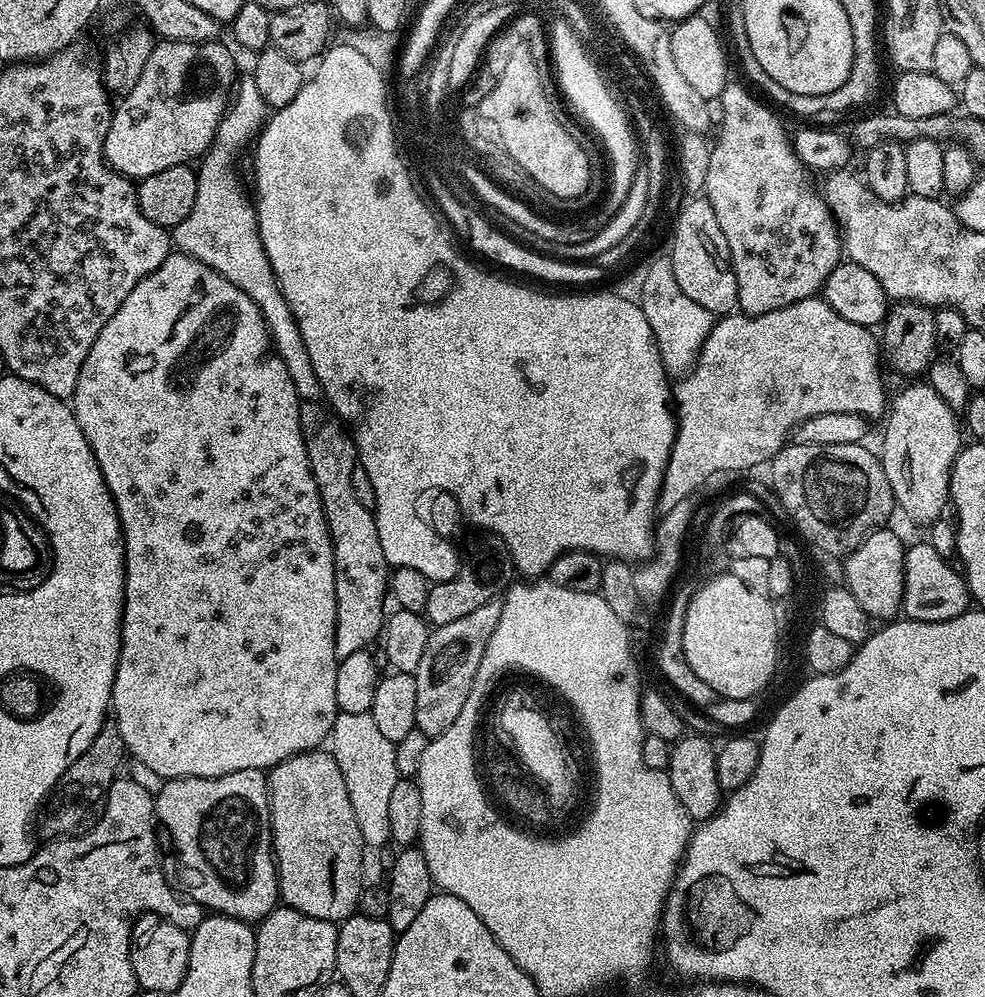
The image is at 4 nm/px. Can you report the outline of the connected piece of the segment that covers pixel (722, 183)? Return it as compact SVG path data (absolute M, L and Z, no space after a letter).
M729 82L718 99L722 102L722 122L718 126L720 137L714 140L710 154L710 170L706 170L703 195L710 202L710 206L714 206L714 216L718 218L718 223L722 226L722 232L726 236L726 243L730 248L732 272L737 276L739 311L745 316L761 316L762 314L770 314L774 310L782 310L782 306L790 306L794 302L802 302L806 298L816 296L823 289L826 278L830 278L832 271L842 263L842 233L839 224L836 223L836 217L828 209L828 204L818 191L817 185L816 188L812 185L809 169L795 153L790 132L784 129L783 122L762 101L755 100L742 85L736 84L736 82Z

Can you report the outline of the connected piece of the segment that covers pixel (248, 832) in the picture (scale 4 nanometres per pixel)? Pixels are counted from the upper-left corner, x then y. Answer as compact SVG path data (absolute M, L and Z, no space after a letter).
M255 768L215 778L183 776L161 785L154 796L154 816L172 835L180 855L180 880L187 899L235 920L259 922L269 916L280 900L280 883L272 852L267 775Z

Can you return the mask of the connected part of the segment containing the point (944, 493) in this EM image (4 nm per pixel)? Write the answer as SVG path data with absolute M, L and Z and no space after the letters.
M906 384L893 400L891 397L883 421L884 449L879 449L878 455L899 511L904 511L910 519L920 524L928 524L943 514L944 507L949 507L948 487L952 467L962 447L962 424L953 408L929 384Z

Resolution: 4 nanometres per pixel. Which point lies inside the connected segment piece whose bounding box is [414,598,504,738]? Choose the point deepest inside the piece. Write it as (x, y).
(445, 675)

